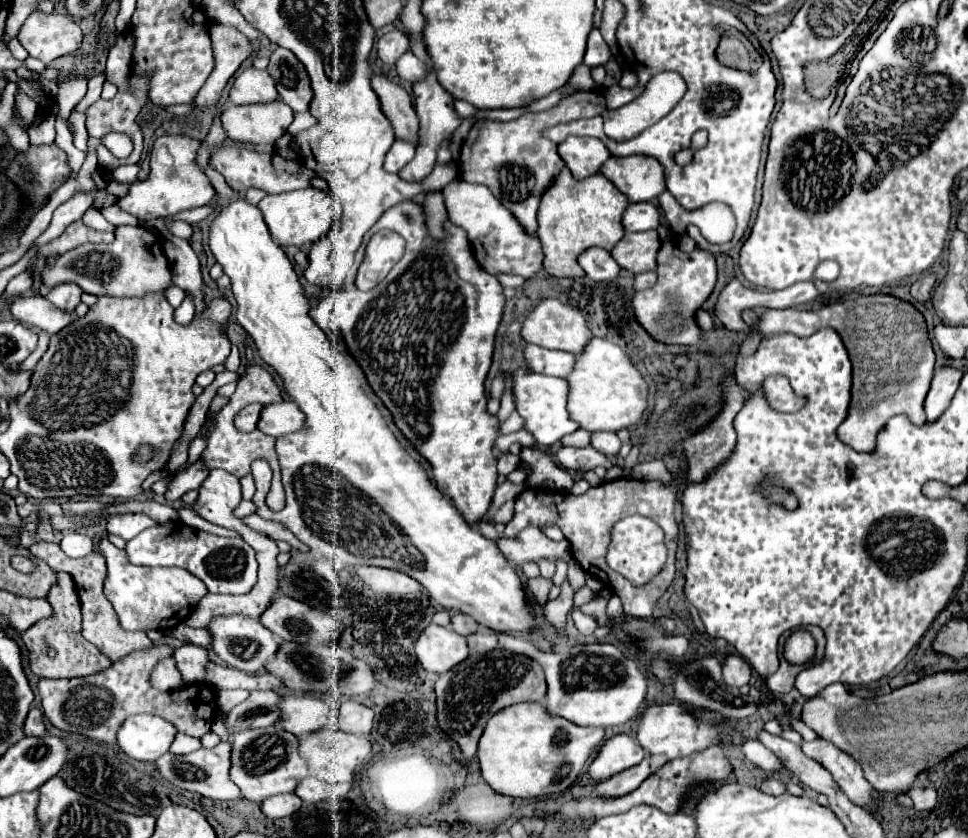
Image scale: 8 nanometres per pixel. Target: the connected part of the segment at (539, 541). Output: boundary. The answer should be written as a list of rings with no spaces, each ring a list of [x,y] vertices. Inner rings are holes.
[[[526,527],[524,533],[518,533],[518,537],[500,537],[496,539],[496,545],[504,553],[504,557],[514,563],[522,565],[526,561],[538,561],[538,559],[566,559],[570,561],[570,545],[568,543],[556,543],[550,541],[538,527]]]

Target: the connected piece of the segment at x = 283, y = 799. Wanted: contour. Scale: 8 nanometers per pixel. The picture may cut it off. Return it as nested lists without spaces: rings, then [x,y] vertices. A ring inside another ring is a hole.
[[[282,793],[262,801],[262,813],[270,819],[282,819],[294,815],[302,807],[302,799],[296,793]]]

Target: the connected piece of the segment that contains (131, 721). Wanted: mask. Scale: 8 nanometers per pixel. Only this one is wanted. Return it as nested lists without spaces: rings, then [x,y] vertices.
[[[132,715],[118,731],[118,745],[138,761],[156,761],[176,739],[178,729],[158,715]]]

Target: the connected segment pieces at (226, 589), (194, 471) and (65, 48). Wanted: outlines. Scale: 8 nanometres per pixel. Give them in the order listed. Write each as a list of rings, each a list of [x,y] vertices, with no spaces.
[[[180,519],[166,521],[142,531],[140,535],[136,535],[126,543],[126,553],[132,565],[182,567],[192,575],[202,577],[210,593],[230,593],[230,595],[248,593],[254,587],[256,573],[258,573],[256,553],[242,537],[236,537],[236,539],[218,537],[218,535],[188,527],[180,523]]]
[[[196,461],[192,467],[188,467],[184,473],[180,473],[172,483],[170,483],[170,487],[168,487],[168,491],[166,491],[166,501],[168,503],[172,503],[172,501],[176,501],[176,499],[180,499],[186,491],[192,491],[192,489],[198,489],[200,485],[202,485],[202,481],[208,477],[208,475],[198,475],[198,473],[206,473],[208,469],[200,463],[200,461]]]
[[[34,11],[24,21],[18,41],[30,57],[36,57],[48,65],[50,61],[76,51],[82,43],[82,31],[70,15],[46,15],[42,11]]]

